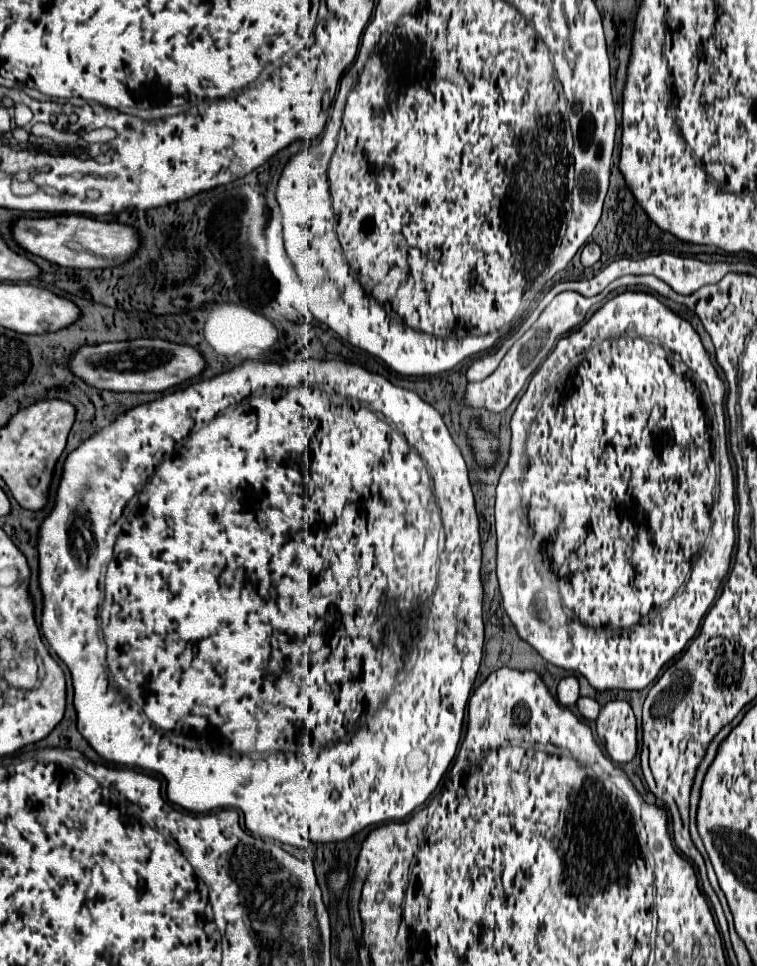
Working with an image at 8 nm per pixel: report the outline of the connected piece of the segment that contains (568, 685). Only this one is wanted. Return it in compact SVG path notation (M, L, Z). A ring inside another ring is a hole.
M567 676L557 686L557 700L563 706L573 706L579 698L579 682L573 676Z

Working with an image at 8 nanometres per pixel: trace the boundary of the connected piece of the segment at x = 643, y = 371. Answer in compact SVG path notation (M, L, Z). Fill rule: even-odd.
M621 292L617 296L613 296L611 300L607 300L581 328L569 332L567 336L563 336L555 350L547 356L547 360L543 362L543 366L539 368L539 372L531 378L527 392L523 394L523 398L519 400L517 412L511 418L511 428L513 428L513 442L511 442L511 454L507 460L507 466L501 472L501 478L496 487L494 516L495 516L495 532L497 536L497 558L496 558L496 574L499 578L499 590L503 596L503 608L509 616L509 620L513 622L517 634L521 640L525 640L531 648L535 648L539 652L539 656L559 668L565 670L573 670L583 674L589 684L595 690L643 690L649 684L655 682L657 674L661 672L663 664L667 664L669 660L673 660L677 654L681 654L687 644L695 638L695 634L699 632L699 626L705 618L705 614L709 612L709 608L715 604L717 600L717 592L723 584L723 580L729 574L731 568L731 558L735 552L735 514L737 514L737 502L735 502L735 474L732 466L732 461L728 448L727 426L725 426L725 394L727 394L727 386L725 382L719 378L719 372L715 370L709 352L703 348L699 334L693 330L693 326L683 320L681 316L677 316L671 308L667 308L657 296L649 294L649 292Z

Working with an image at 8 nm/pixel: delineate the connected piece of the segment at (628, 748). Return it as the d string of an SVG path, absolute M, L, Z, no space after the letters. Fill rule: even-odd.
M625 700L603 704L597 718L597 738L605 740L605 750L613 762L625 764L637 752L637 722Z

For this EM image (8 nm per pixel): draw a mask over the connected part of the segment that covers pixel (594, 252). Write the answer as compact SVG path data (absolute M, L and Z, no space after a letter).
M593 242L585 244L585 248L583 248L583 252L581 252L581 264L583 264L585 268L589 268L589 266L593 266L599 258L601 258L601 248L599 248L597 244L593 244Z

